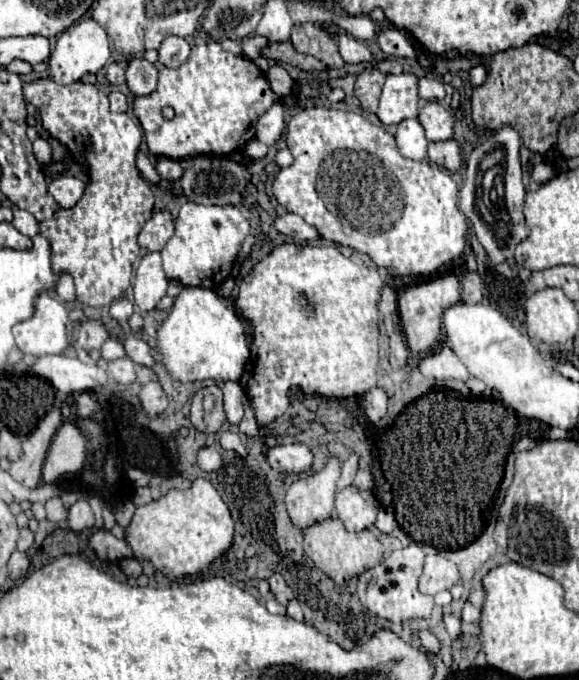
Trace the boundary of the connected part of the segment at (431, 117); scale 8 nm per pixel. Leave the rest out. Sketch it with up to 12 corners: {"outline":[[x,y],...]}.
{"outline":[[426,102],[418,120],[430,142],[452,138],[450,112]]}

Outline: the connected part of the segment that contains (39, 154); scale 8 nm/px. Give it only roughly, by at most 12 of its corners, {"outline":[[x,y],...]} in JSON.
{"outline":[[34,140],[34,156],[40,164],[52,160],[48,140]]}

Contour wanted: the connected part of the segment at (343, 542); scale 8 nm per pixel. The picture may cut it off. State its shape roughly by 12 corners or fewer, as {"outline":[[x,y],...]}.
{"outline":[[338,518],[304,530],[304,552],[336,584],[380,564],[370,530]]}

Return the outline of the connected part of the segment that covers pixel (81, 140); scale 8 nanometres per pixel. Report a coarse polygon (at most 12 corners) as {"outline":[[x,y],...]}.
{"outline":[[24,84],[88,166],[74,208],[40,222],[78,302],[122,298],[154,196],[130,112],[94,84]]}

